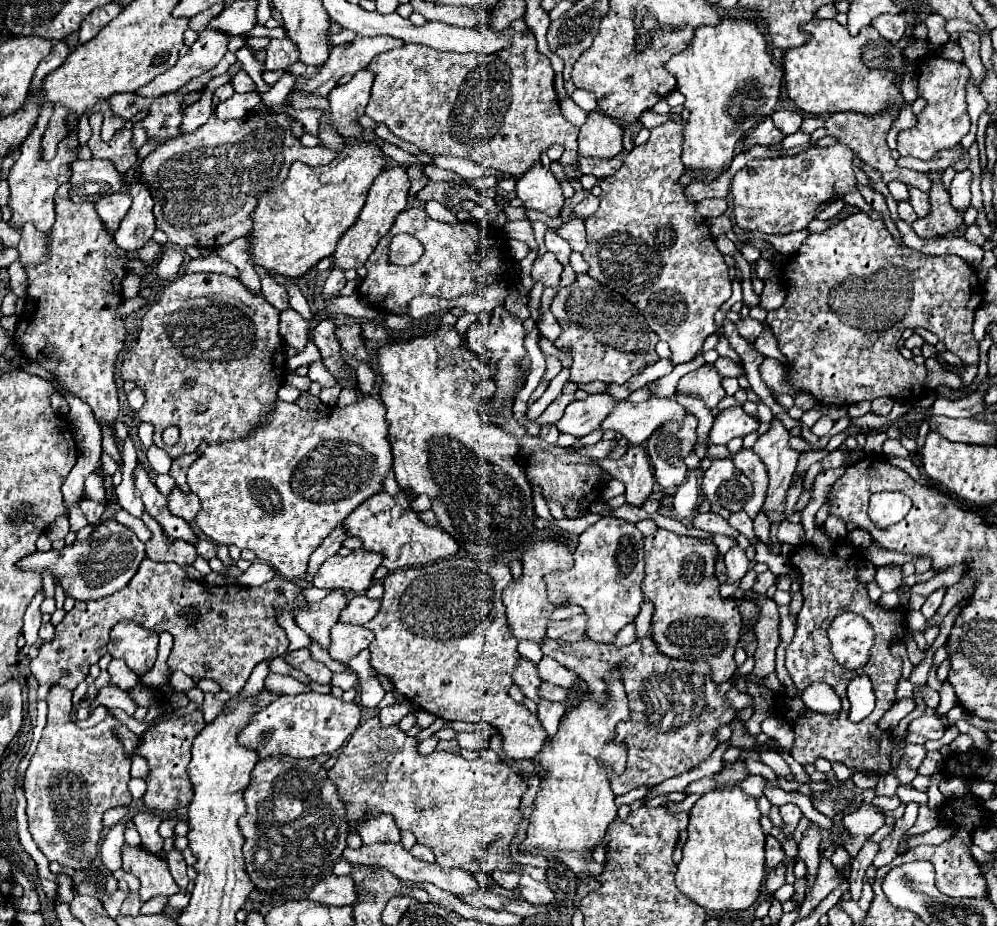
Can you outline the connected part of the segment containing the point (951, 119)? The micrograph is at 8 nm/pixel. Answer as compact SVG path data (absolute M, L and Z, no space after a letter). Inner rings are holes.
M927 54L919 64L919 96L927 100L927 106L917 114L917 126L903 130L897 136L897 150L901 156L913 156L919 160L935 160L941 150L949 150L969 132L969 116L965 104L965 84L971 72L963 62L945 60L939 54Z

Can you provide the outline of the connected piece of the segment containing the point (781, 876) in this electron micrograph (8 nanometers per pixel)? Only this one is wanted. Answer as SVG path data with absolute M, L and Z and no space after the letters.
M779 864L777 868L773 868L773 870L767 874L767 880L765 880L767 892L775 892L775 890L779 890L779 888L785 884L785 872L787 872L787 868L785 868L783 864Z

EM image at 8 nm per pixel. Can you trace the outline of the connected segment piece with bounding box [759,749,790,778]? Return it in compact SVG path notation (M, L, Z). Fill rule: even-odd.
M765 749L759 752L761 760L769 766L778 776L786 778L790 773L788 764L783 760L781 755L773 749Z

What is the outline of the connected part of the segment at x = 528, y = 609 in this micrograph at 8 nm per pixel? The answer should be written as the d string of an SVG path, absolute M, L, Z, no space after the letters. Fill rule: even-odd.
M543 540L535 542L533 548L529 548L523 558L523 578L515 580L505 588L503 592L503 604L507 608L507 620L509 620L509 630L517 640L533 640L541 644L547 636L547 624L551 622L551 612L557 608L549 598L547 598L547 582L545 576L557 570L567 570L573 566L573 556L565 544L559 540Z

